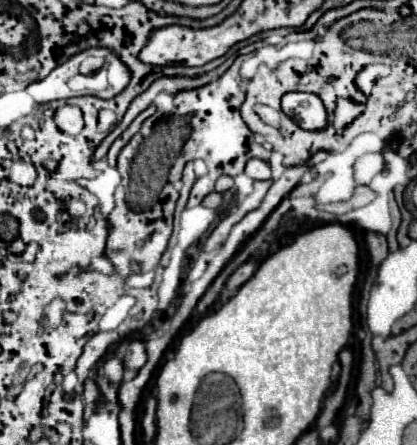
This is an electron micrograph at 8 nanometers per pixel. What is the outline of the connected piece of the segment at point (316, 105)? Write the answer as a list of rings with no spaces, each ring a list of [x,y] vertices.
[[[286,93],[282,97],[282,111],[302,129],[318,131],[326,127],[326,109],[314,93]]]

